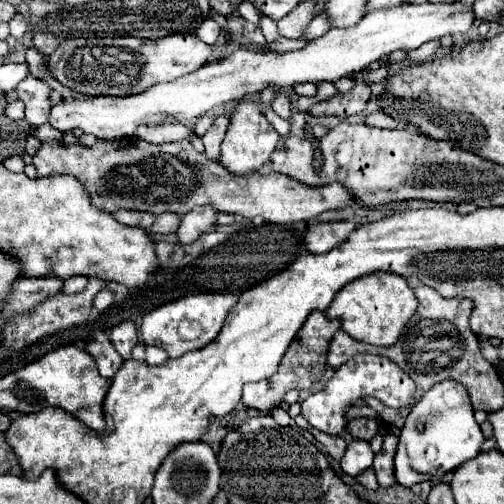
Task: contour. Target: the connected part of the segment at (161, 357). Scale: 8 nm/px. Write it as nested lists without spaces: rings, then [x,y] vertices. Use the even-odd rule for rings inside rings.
[[[146,347],[146,363],[148,365],[162,365],[168,359],[166,351],[160,347]]]

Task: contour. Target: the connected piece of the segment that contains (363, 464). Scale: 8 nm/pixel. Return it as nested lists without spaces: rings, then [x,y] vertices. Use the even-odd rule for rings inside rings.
[[[354,439],[348,445],[348,449],[346,449],[346,453],[344,453],[342,461],[340,461],[340,467],[348,475],[360,475],[368,467],[372,467],[372,459],[374,459],[374,453],[370,449],[370,443]]]

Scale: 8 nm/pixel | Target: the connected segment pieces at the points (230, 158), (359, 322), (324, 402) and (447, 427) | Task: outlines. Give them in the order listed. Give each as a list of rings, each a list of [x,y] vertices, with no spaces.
[[[242,101],[230,115],[230,127],[222,141],[220,165],[236,177],[248,177],[270,161],[270,155],[274,153],[278,139],[280,139],[278,131],[266,121],[258,105],[254,101]]]
[[[376,271],[370,275],[362,275],[348,285],[344,285],[336,297],[332,299],[330,307],[326,309],[326,315],[330,319],[340,319],[342,329],[364,343],[370,345],[392,345],[400,337],[400,331],[408,323],[408,319],[416,313],[418,299],[414,291],[408,287],[406,279],[396,273],[384,273]]]
[[[360,353],[352,361],[338,367],[324,389],[312,393],[306,401],[302,401],[302,415],[312,427],[332,435],[340,435],[348,427],[348,419],[344,411],[352,407],[356,401],[364,397],[376,397],[388,407],[400,409],[400,407],[410,407],[414,403],[414,393],[416,393],[416,385],[394,361],[382,355]]]
[[[438,383],[416,405],[412,405],[410,415],[402,427],[394,459],[396,481],[404,487],[412,487],[414,483],[422,483],[426,479],[438,481],[442,477],[436,475],[446,475],[460,463],[474,459],[480,453],[484,441],[486,437],[474,419],[466,389],[460,387],[460,383]]]

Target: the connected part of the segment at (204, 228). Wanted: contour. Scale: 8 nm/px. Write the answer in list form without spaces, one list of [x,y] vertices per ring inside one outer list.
[[[194,207],[188,215],[182,217],[180,229],[178,229],[178,243],[194,243],[202,233],[208,233],[216,229],[216,217],[218,211],[212,207]]]

